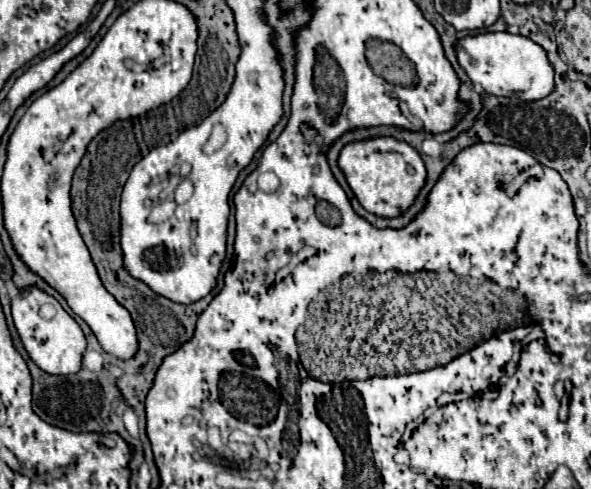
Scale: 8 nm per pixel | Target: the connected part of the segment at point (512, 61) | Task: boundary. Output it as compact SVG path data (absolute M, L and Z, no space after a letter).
M486 32L462 38L458 44L458 62L476 86L482 86L494 96L514 96L520 92L520 100L536 102L556 90L554 70L546 50L530 38L510 32Z

